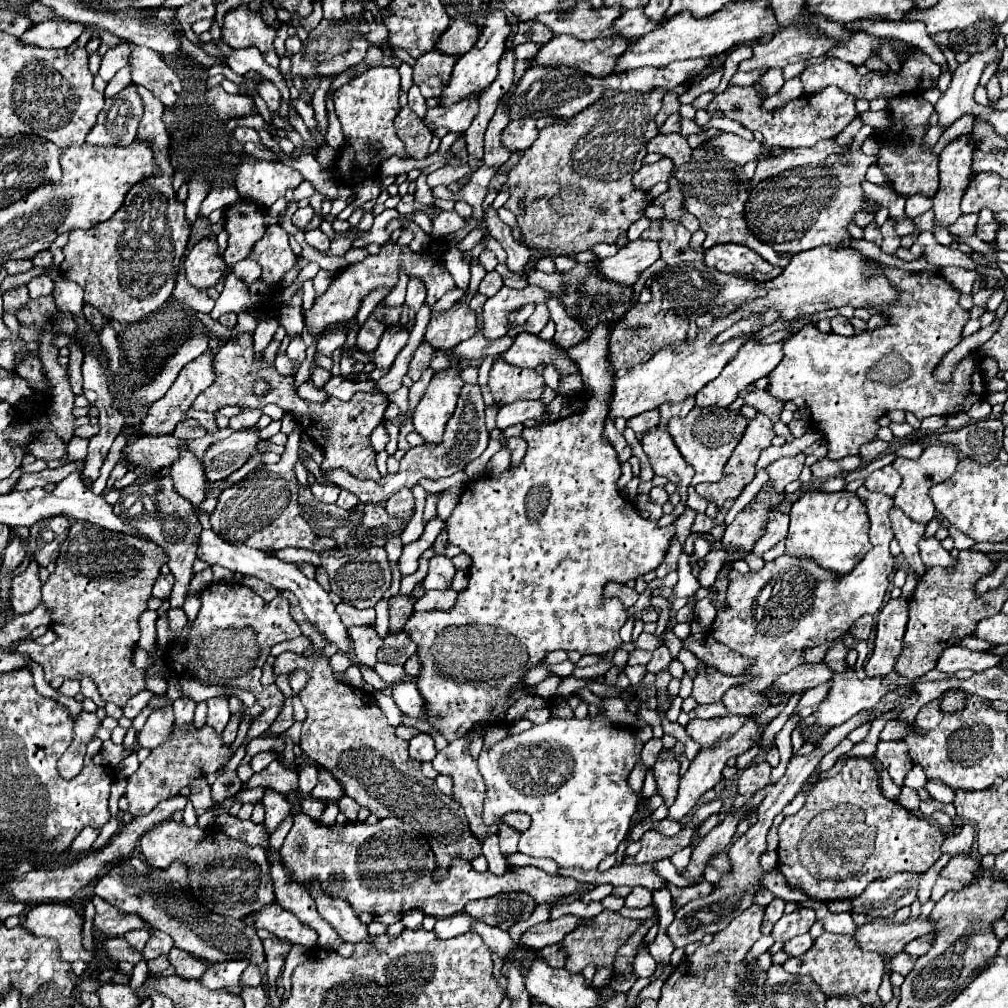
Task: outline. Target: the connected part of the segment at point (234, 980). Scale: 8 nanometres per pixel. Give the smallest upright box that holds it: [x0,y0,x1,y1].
[201,959,247,989]

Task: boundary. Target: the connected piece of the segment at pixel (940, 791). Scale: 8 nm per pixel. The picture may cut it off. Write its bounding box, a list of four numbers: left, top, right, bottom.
[925,781,955,803]

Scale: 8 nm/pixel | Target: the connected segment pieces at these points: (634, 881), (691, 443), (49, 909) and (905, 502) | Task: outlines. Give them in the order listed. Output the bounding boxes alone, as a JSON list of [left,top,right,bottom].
[[559,863,667,889],[667,407,747,485],[25,903,93,961],[893,443,959,525]]

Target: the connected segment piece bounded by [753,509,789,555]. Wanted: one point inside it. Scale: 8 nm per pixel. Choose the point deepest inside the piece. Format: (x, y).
(776, 527)

